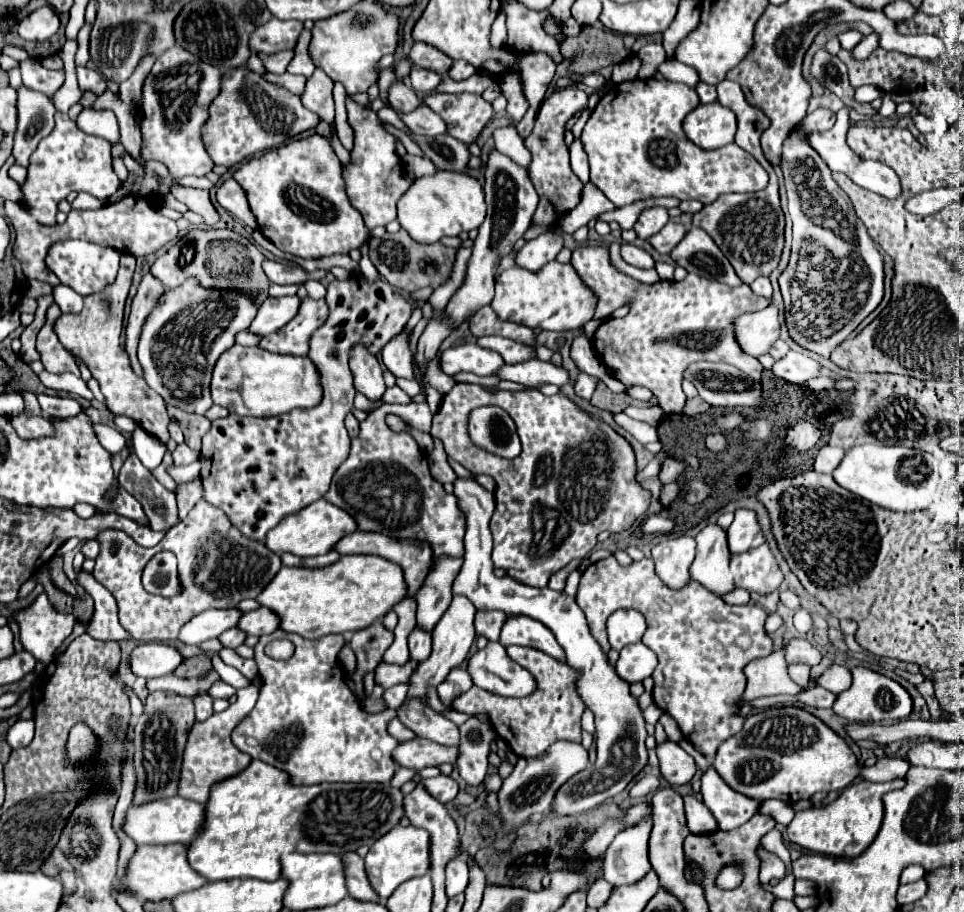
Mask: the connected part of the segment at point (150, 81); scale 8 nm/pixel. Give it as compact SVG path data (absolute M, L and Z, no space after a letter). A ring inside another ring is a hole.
M171 47L157 57L151 75L143 85L143 103L139 115L143 133L141 155L145 159L157 159L165 163L171 177L205 177L213 167L199 139L199 129L207 119L207 107L211 99L215 99L219 93L219 79L221 71L217 67L197 61L181 47Z

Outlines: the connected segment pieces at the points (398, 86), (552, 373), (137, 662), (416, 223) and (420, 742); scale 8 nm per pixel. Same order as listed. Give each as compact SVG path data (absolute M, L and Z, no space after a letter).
M393 81L389 87L389 103L397 111L413 111L421 103L421 99L403 81Z
M529 359L515 365L503 365L493 375L499 377L501 381L513 381L525 387L541 387L545 383L563 385L569 381L569 375L563 367L555 367L553 363L539 359Z
M143 643L137 645L129 657L129 667L137 677L163 677L175 671L183 661L177 649L163 643Z
M437 171L435 175L425 175L413 181L413 185L403 193L403 197L397 203L397 211L399 211L399 223L401 227L419 243L435 243L443 236L458 236L461 231L471 231L477 229L483 219L485 219L485 193L481 183L471 177L469 173L457 173L457 171Z
M419 737L399 743L393 751L393 761L399 767L407 767L415 771L423 767L435 767L441 763L455 763L455 759L457 759L457 747L455 751L447 751L445 747L439 747L429 739L419 739Z

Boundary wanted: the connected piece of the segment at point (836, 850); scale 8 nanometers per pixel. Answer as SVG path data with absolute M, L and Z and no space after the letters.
M893 779L887 783L871 783L857 781L843 789L843 793L829 805L811 807L795 815L795 819L786 828L791 843L797 843L813 853L833 855L833 857L857 857L861 855L871 841L877 837L881 821L883 821L883 795L891 789L905 787L905 779Z

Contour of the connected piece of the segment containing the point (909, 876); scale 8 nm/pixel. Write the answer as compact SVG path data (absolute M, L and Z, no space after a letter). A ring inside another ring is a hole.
M910 865L906 867L900 876L900 884L905 885L907 883L915 882L924 877L926 871L921 865Z

